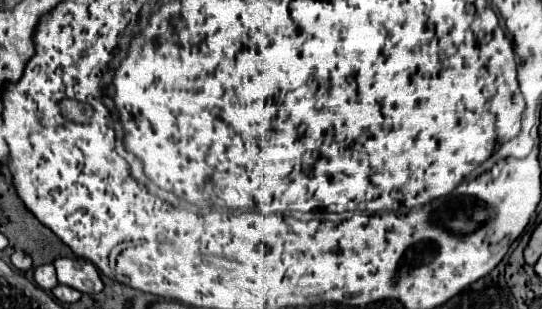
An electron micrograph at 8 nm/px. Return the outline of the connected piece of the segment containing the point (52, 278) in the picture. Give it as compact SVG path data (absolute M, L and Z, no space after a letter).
M41 265L41 267L37 267L35 273L33 273L33 277L35 277L37 285L41 289L47 289L47 291L51 291L55 285L59 285L57 273L55 273L55 267L53 265Z

